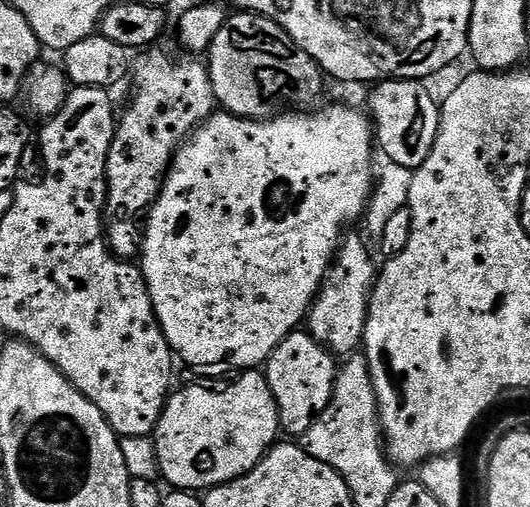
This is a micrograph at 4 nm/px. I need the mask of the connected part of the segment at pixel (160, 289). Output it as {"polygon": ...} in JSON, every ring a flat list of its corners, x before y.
{"polygon":[[324,106,312,112,282,112,264,120,215,112,186,138,173,157,169,172,161,183,161,195,155,200,145,223,145,242,141,246,139,265,149,289,151,304,155,308,157,322,163,328,163,336,169,342,174,355,180,361,182,358,187,365,221,366,233,358,234,364,241,366,240,368,264,367,282,340,294,333,300,327,297,326,300,322,302,325,306,321,313,303,321,293,325,275,329,273,350,229,348,226,352,222,362,221,375,185,375,126,368,113,360,114,349,106]]}

